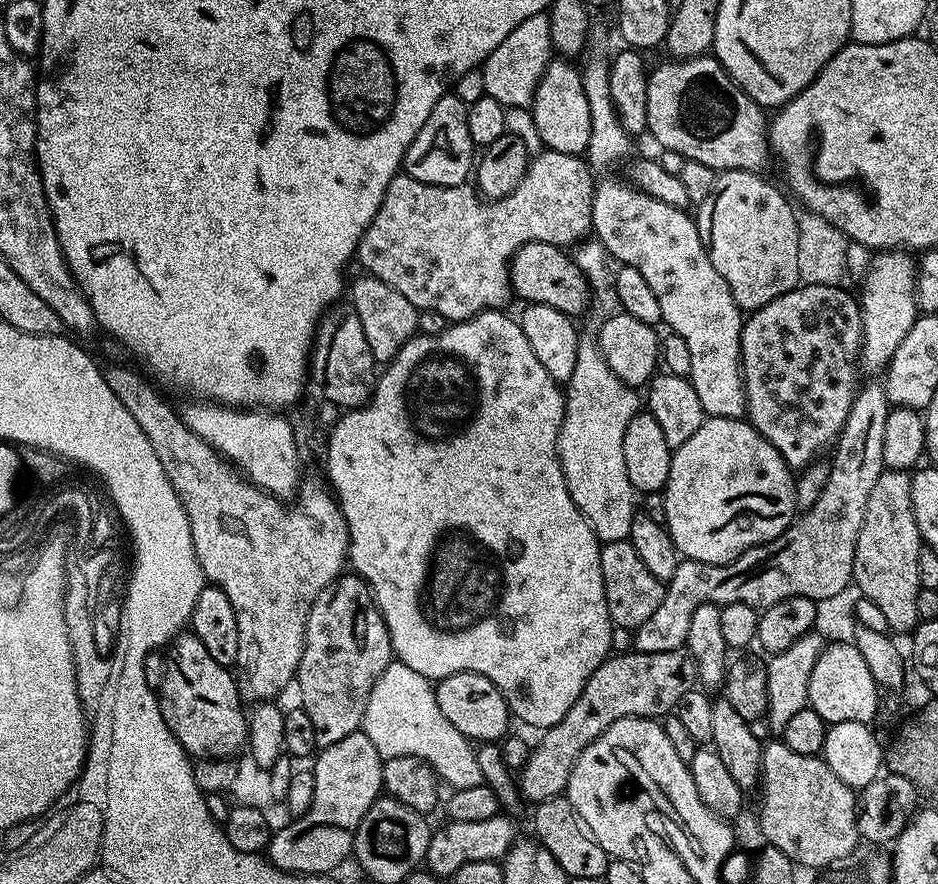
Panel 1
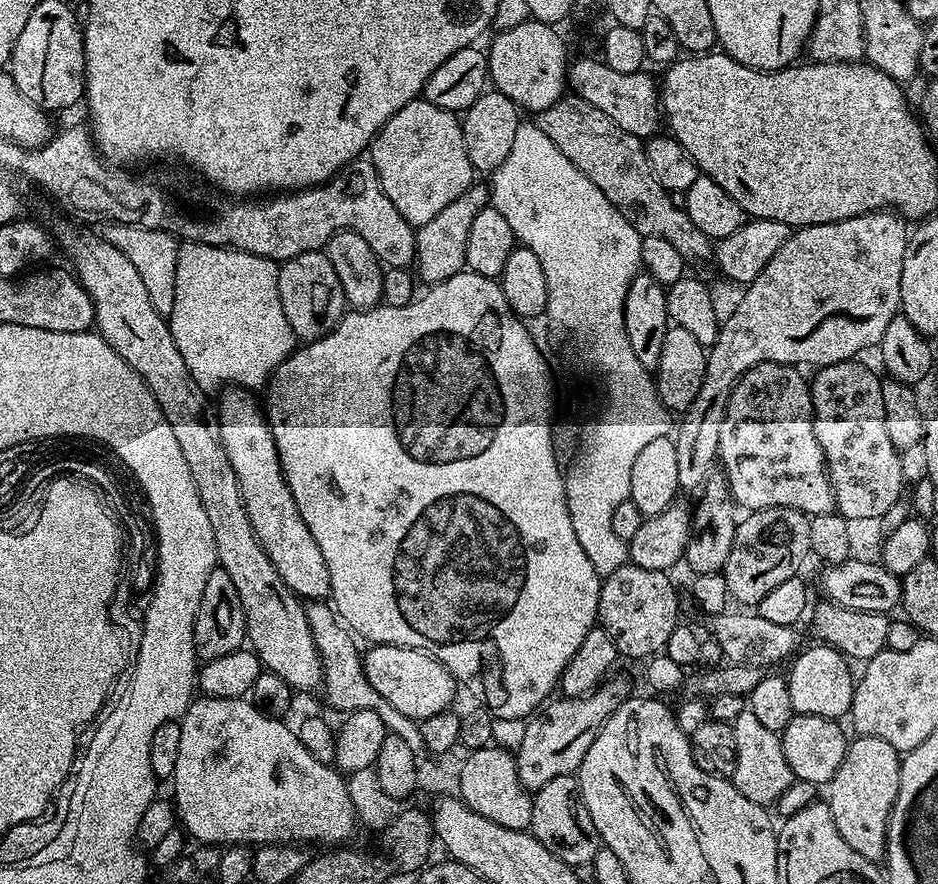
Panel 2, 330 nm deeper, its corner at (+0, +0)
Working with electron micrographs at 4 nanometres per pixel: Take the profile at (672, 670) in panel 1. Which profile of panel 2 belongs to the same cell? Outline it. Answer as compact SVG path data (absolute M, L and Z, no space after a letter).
M767 508L757 512L748 512L737 523L734 543L730 548L730 555L726 560L723 574L727 580L728 595L742 603L743 607L758 606L774 586L786 582L786 578L794 578L801 571L800 563L811 553L810 544L810 517L796 508Z

